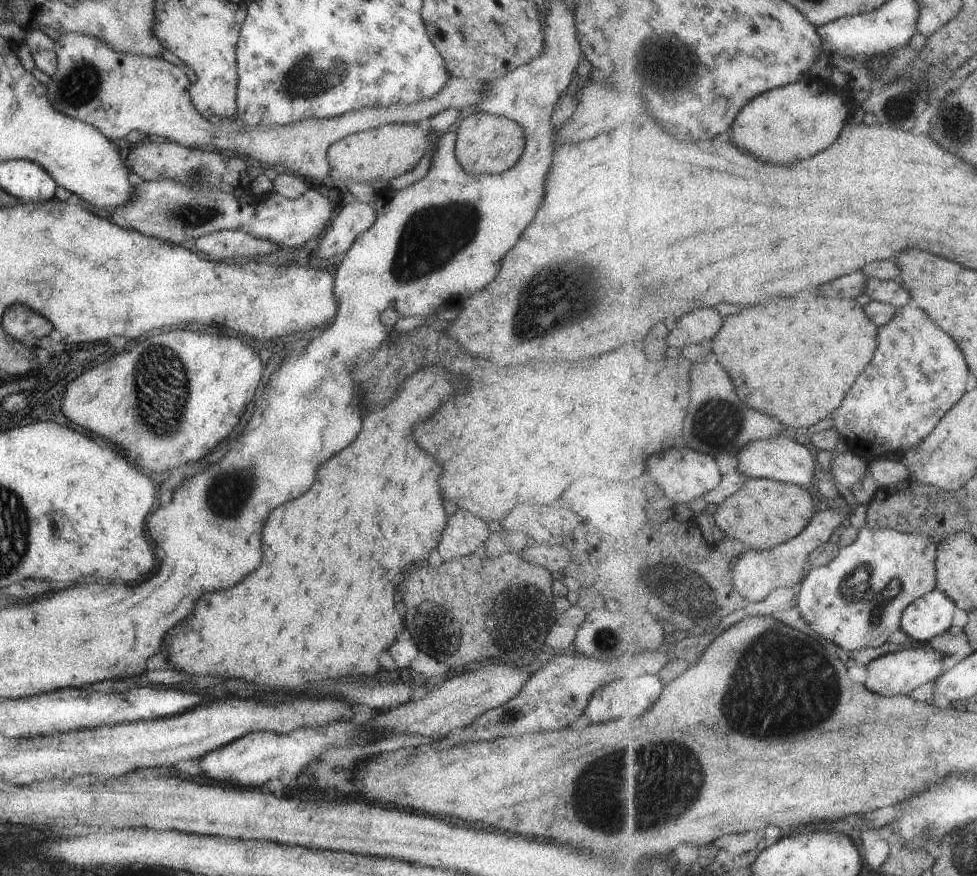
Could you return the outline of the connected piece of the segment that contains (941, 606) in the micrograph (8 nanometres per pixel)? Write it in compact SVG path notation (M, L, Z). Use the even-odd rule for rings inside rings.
M938 588L916 600L904 612L902 630L916 641L929 644L953 626L958 605Z

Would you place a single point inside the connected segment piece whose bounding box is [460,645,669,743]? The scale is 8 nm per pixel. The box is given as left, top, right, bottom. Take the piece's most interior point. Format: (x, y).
(554, 695)

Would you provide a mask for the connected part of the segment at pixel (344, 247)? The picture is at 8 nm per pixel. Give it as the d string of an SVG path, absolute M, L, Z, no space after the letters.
M357 200L344 204L318 240L317 258L327 260L337 254L345 254L355 237L371 226L376 215L374 206L373 203Z

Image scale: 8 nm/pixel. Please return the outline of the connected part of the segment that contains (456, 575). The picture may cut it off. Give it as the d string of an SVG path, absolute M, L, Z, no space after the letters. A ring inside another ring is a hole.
M502 554L494 559L484 558L483 560L476 558L472 555L461 556L459 558L451 558L451 560L446 560L442 562L440 566L433 567L427 562L424 562L425 566L416 564L413 569L407 574L407 578L397 585L397 589L401 594L402 603L406 608L405 616L403 616L403 624L407 626L411 638L415 642L421 644L421 648L425 648L427 654L431 654L435 660L439 658L445 658L443 662L447 664L447 668L455 668L455 664L459 664L459 668L475 668L475 664L479 664L479 660L483 658L497 658L501 662L515 662L519 660L527 650L537 650L539 646L543 646L543 640L549 632L549 628L553 626L553 623L557 621L557 612L553 607L553 600L555 595L552 593L552 574L546 571L542 566L534 565L533 563L523 560L521 556L515 558L513 554Z

